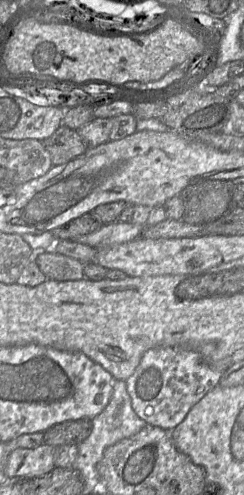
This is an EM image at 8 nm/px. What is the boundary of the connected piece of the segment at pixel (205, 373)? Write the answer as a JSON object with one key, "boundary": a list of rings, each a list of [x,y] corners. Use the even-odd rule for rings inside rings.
{"boundary":[[[159,346],[143,354],[125,383],[132,408],[139,418],[148,426],[173,430],[195,404],[219,385],[223,373],[211,368],[193,350],[181,346]]]}

